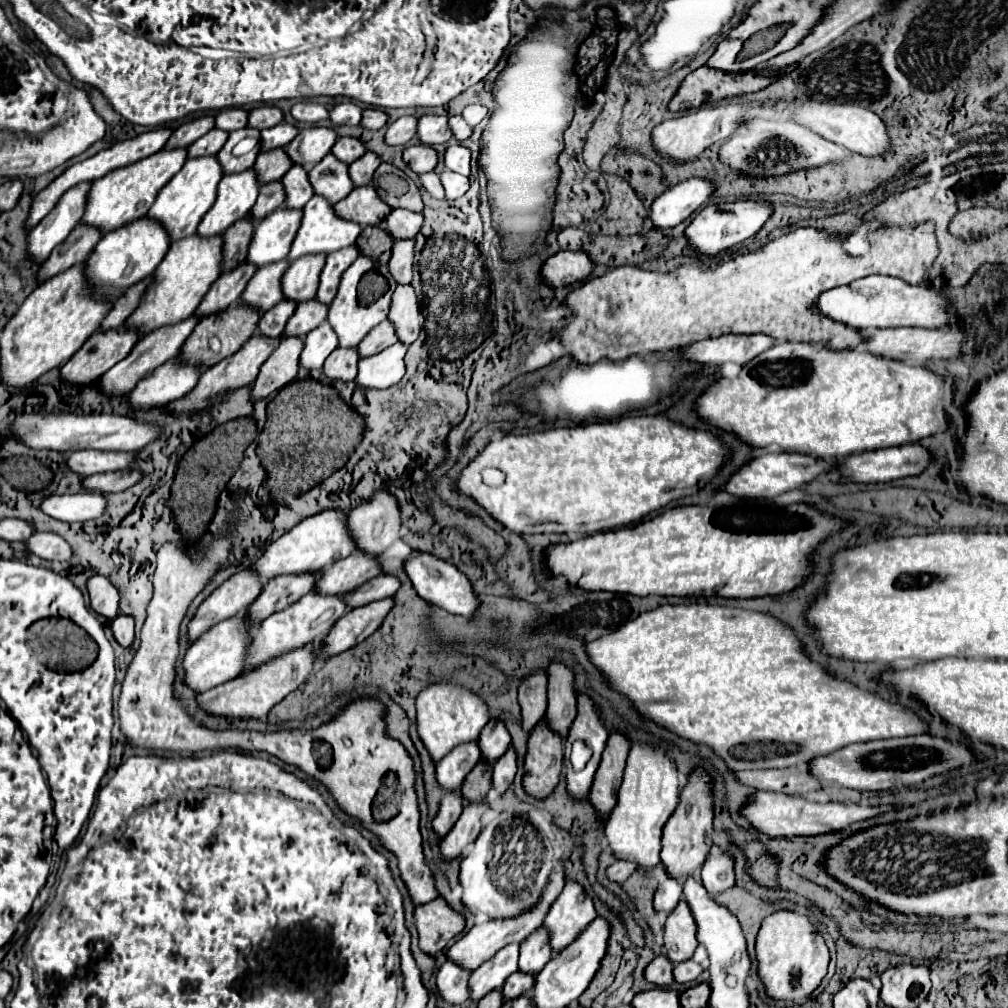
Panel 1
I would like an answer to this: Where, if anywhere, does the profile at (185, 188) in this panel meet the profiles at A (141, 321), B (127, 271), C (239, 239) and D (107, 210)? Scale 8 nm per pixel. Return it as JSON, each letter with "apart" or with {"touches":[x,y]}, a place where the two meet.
{"A":{"touches":[183,237]},"B":{"touches":[162,224]},"C":"apart","D":{"touches":[164,185]}}

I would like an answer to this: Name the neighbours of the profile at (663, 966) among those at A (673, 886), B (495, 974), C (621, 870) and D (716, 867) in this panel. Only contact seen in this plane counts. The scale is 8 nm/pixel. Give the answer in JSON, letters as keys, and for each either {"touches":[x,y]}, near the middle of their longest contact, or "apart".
{"A":"apart","B":"apart","C":"apart","D":"apart"}

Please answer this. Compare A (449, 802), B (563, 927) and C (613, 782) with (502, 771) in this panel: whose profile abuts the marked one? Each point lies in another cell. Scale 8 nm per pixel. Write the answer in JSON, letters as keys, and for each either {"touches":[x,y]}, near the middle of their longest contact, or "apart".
{"A":"apart","B":"apart","C":"apart"}

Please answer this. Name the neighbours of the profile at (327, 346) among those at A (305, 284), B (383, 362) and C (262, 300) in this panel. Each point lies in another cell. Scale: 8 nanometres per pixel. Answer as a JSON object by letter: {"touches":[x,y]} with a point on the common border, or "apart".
{"A":"apart","B":"apart","C":"apart"}

